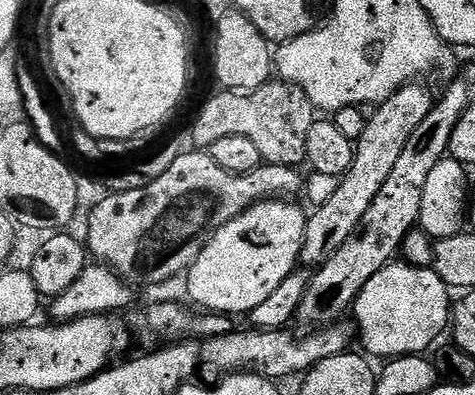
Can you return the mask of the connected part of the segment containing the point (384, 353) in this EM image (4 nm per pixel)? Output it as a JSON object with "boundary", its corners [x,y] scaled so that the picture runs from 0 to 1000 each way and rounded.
{"boundary":[[[825,661],[766,722],[741,780],[773,881],[766,884],[781,901],[806,909],[895,896],[949,815],[947,747],[949,734],[909,676]]]}

